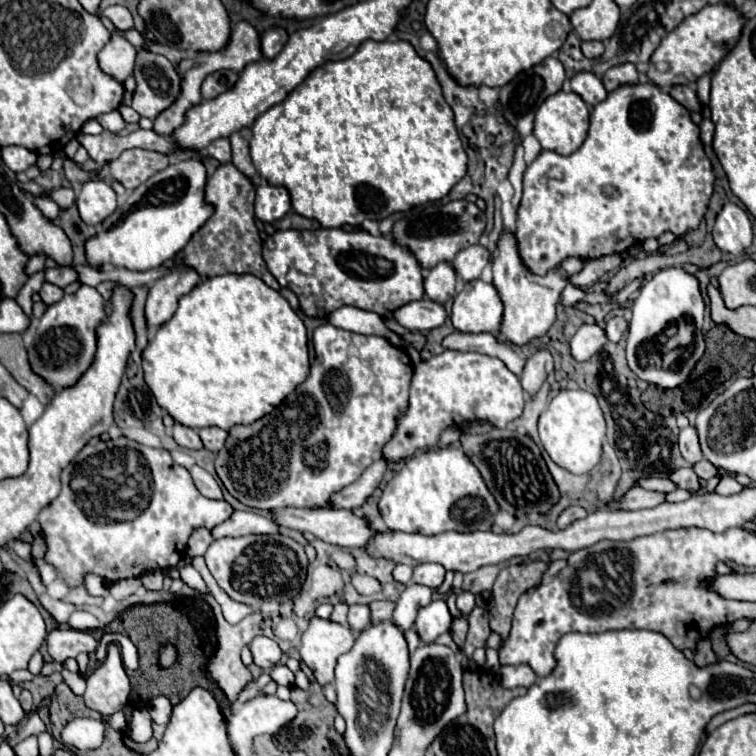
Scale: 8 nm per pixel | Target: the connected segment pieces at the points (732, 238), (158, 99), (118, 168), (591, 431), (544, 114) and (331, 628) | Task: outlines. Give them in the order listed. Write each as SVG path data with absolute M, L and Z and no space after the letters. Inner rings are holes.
M727 202L717 214L713 240L721 252L741 256L753 242L753 226L749 214L741 206Z
M151 50L137 52L133 78L137 82L133 108L149 120L155 120L155 116L179 96L179 74L175 66L165 56Z
M131 148L125 150L119 158L105 164L95 178L121 182L127 190L133 190L139 184L143 184L147 178L151 178L155 172L165 170L167 166L169 166L169 156L155 150Z
M561 390L539 418L539 436L543 448L557 466L573 474L589 472L601 458L601 444L605 438L605 418L597 398L585 390Z
M557 92L549 96L537 110L533 134L541 142L543 150L553 150L557 154L573 154L585 140L589 128L589 108L575 92Z
M311 618L309 628L301 638L301 658L315 674L321 686L333 682L337 658L353 648L353 636L347 626L335 624L331 620Z

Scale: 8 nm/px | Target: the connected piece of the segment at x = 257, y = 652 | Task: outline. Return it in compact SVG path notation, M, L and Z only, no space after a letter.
M255 636L249 644L253 660L257 666L261 666L265 672L269 672L279 660L281 660L281 648L277 646L275 640L267 636Z

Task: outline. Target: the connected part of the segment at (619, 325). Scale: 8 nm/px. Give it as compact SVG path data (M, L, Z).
M613 316L613 318L607 322L607 326L605 326L607 338L609 338L611 342L619 342L619 340L623 338L625 330L627 330L627 320L625 320L623 316Z

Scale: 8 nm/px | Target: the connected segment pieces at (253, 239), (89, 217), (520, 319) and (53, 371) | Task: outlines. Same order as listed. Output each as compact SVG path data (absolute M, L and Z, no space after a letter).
M221 164L211 180L205 186L205 202L213 206L211 218L193 234L189 244L173 258L171 270L179 266L195 268L201 278L211 278L219 274L253 274L265 280L267 286L279 290L279 282L273 278L269 268L261 258L261 238L255 226L253 214L253 200L255 200L255 186L243 176L233 164Z
M89 180L81 186L81 192L77 196L77 208L79 208L81 220L85 224L95 226L115 212L117 196L107 182Z
M509 232L499 240L499 256L493 260L493 286L505 306L503 320L497 332L497 340L505 340L513 346L523 346L533 338L541 338L555 322L555 306L559 302L559 294L567 284L567 278L561 276L559 270L549 270L545 276L531 274L519 260L515 236Z
M81 286L75 294L65 294L57 304L51 304L39 320L33 342L27 348L31 370L41 376L55 390L77 384L77 376L93 364L93 352L97 350L97 324L105 320L105 300L91 288Z

